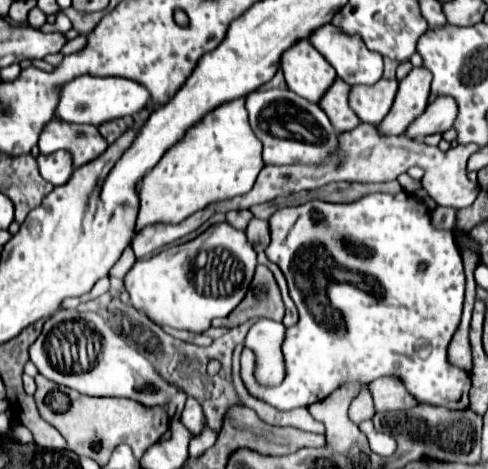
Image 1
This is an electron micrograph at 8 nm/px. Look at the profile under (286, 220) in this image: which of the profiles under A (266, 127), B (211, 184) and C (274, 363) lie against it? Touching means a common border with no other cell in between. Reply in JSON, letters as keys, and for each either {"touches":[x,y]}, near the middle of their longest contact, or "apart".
{"A":"apart","B":"apart","C":{"touches":[254,360]}}

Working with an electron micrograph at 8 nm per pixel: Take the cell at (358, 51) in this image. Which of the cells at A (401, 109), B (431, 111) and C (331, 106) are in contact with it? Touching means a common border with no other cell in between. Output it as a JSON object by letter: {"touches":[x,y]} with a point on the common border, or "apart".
{"A":"apart","B":"apart","C":{"touches":[344,81]}}

